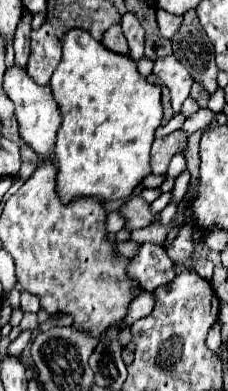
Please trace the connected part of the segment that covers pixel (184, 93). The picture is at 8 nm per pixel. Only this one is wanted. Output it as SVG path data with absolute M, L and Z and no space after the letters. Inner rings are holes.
M164 56L164 58L156 60L154 74L158 78L162 78L162 82L170 88L172 110L174 110L174 114L180 114L182 102L190 96L190 88L192 88L192 82L194 82L190 72L178 62L178 58Z

